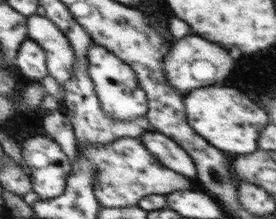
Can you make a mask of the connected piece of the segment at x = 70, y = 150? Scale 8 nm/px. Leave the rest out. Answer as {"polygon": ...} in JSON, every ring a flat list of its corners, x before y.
{"polygon":[[55,110,43,116,42,125,47,134,61,147,70,164,73,164,77,159,77,146,71,120,63,110]]}

